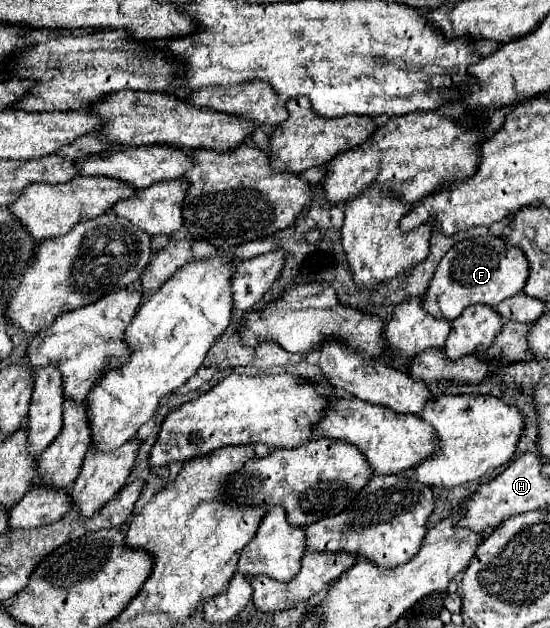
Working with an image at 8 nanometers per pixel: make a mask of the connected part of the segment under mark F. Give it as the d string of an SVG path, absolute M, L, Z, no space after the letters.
M500 236L468 238L454 244L444 260L440 260L428 292L422 298L422 308L438 318L454 320L466 306L488 304L496 306L502 300L518 294L528 278L528 262L518 248L508 248Z

